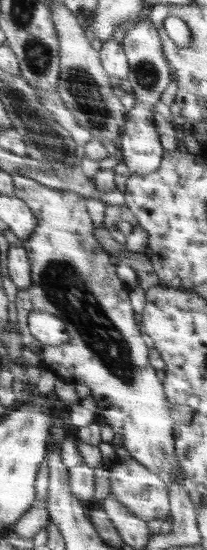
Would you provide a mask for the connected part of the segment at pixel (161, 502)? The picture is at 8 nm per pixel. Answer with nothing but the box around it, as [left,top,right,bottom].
[104,456,171,521]

